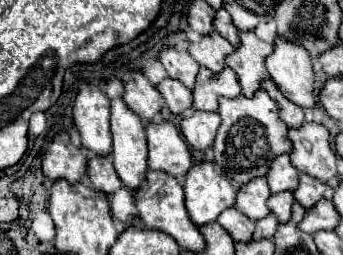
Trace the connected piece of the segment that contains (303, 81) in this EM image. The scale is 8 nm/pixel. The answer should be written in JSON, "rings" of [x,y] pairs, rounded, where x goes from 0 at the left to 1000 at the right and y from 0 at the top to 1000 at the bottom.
{"rings":[[[808,145],[796,208],[778,224],[778,278],[825,380],[878,427],[918,420],[913,247],[907,216],[889,192]]]}

